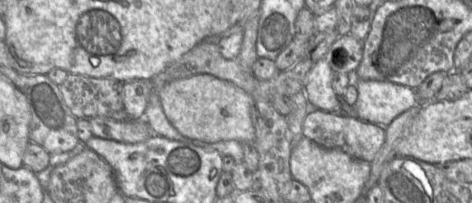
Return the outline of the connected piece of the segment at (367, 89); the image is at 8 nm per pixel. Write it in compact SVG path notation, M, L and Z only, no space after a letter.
M353 79L358 91L356 103L352 106L356 118L382 127L387 127L396 117L420 103L416 90L391 82Z

